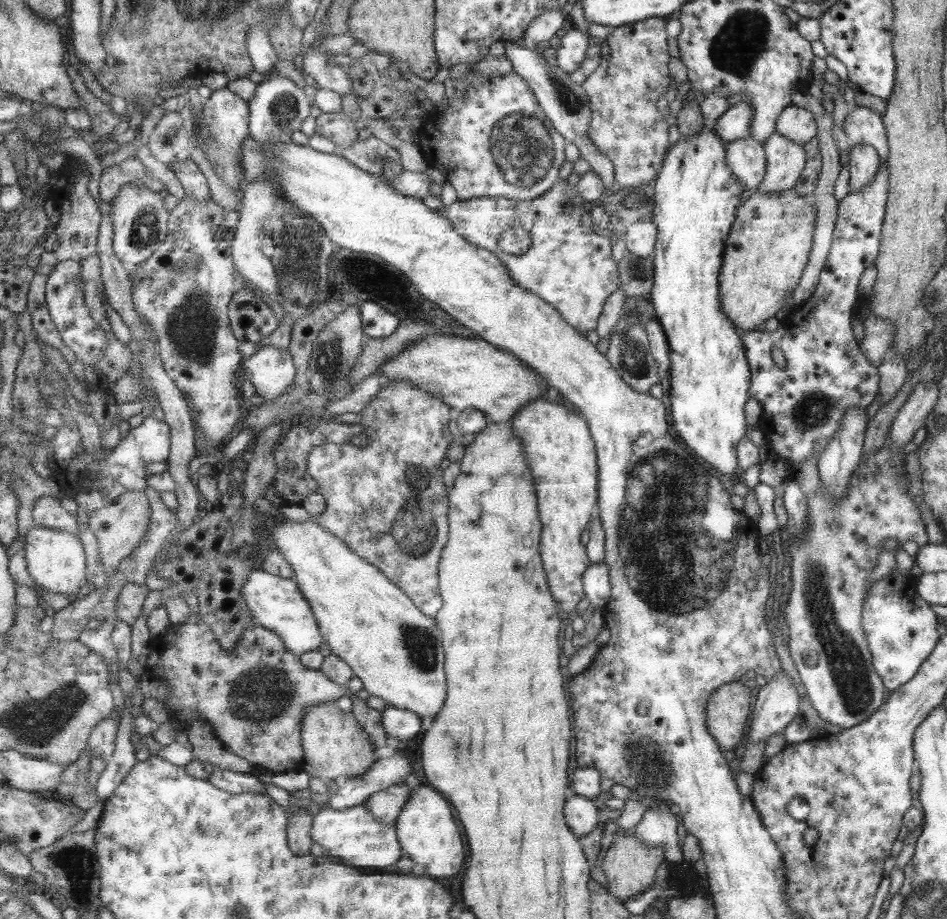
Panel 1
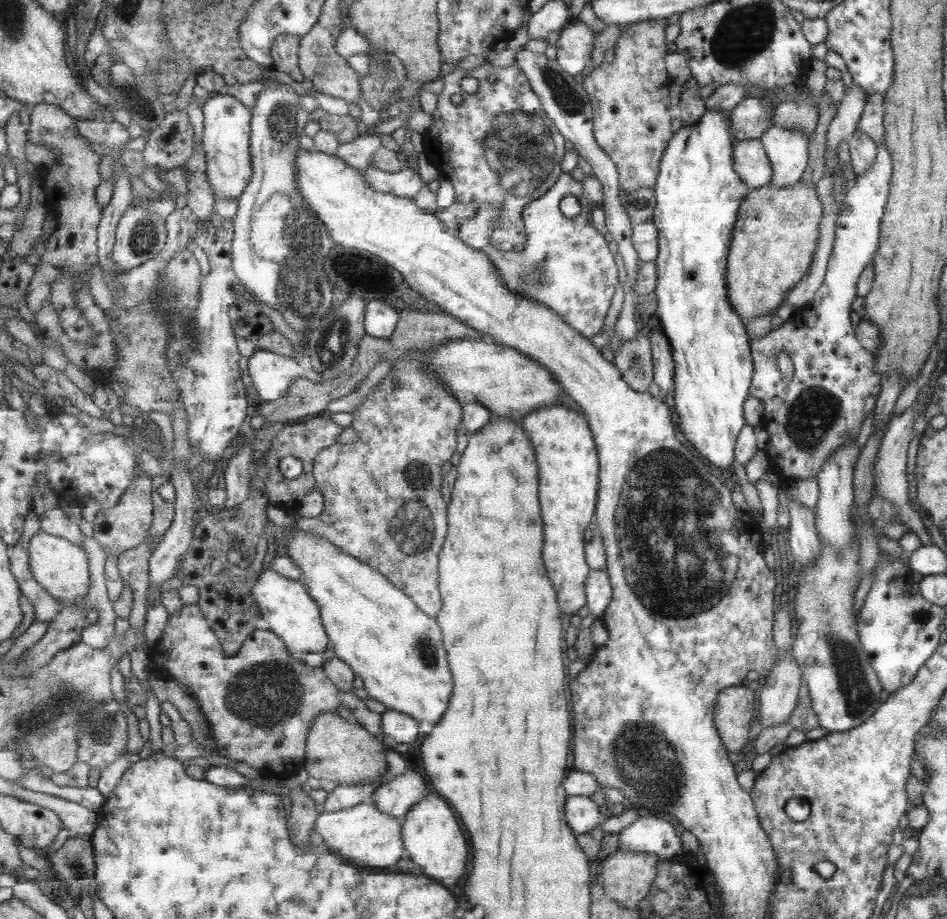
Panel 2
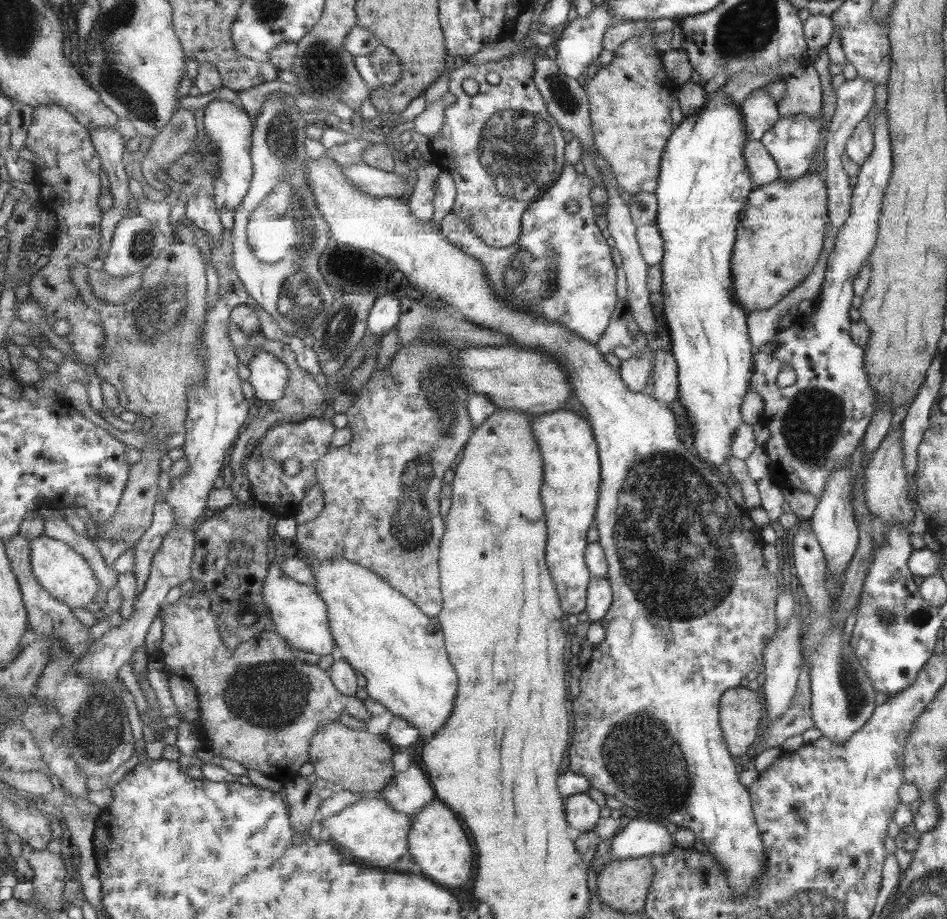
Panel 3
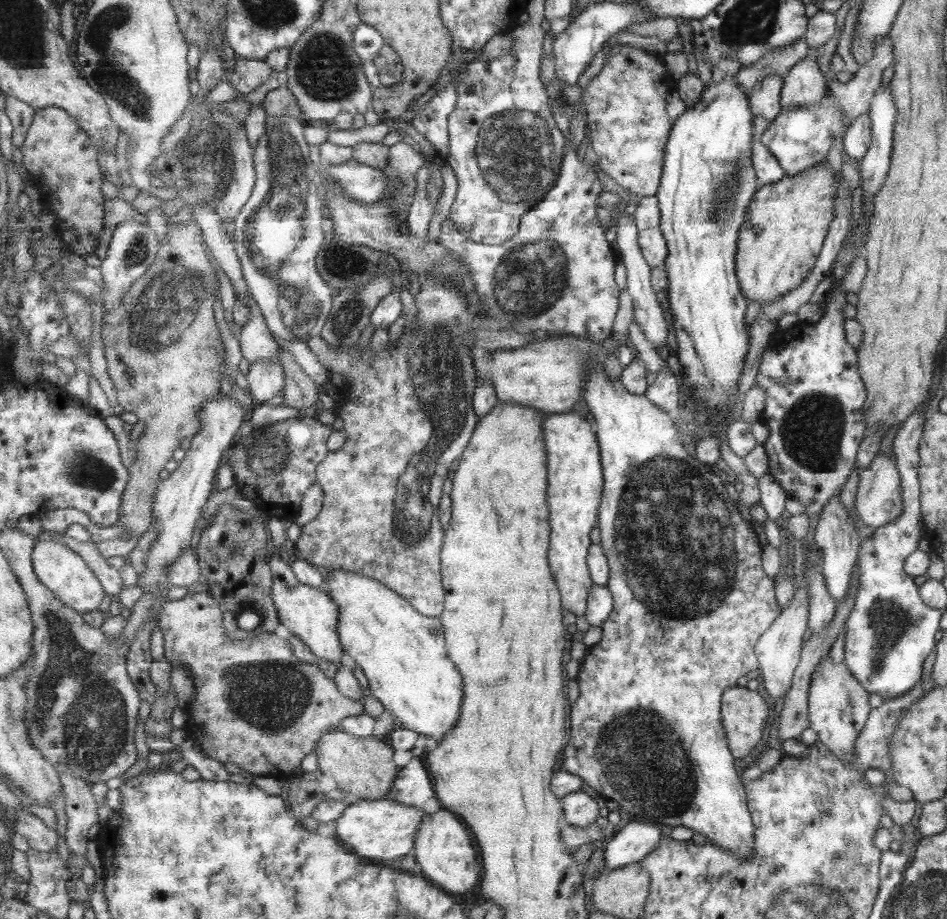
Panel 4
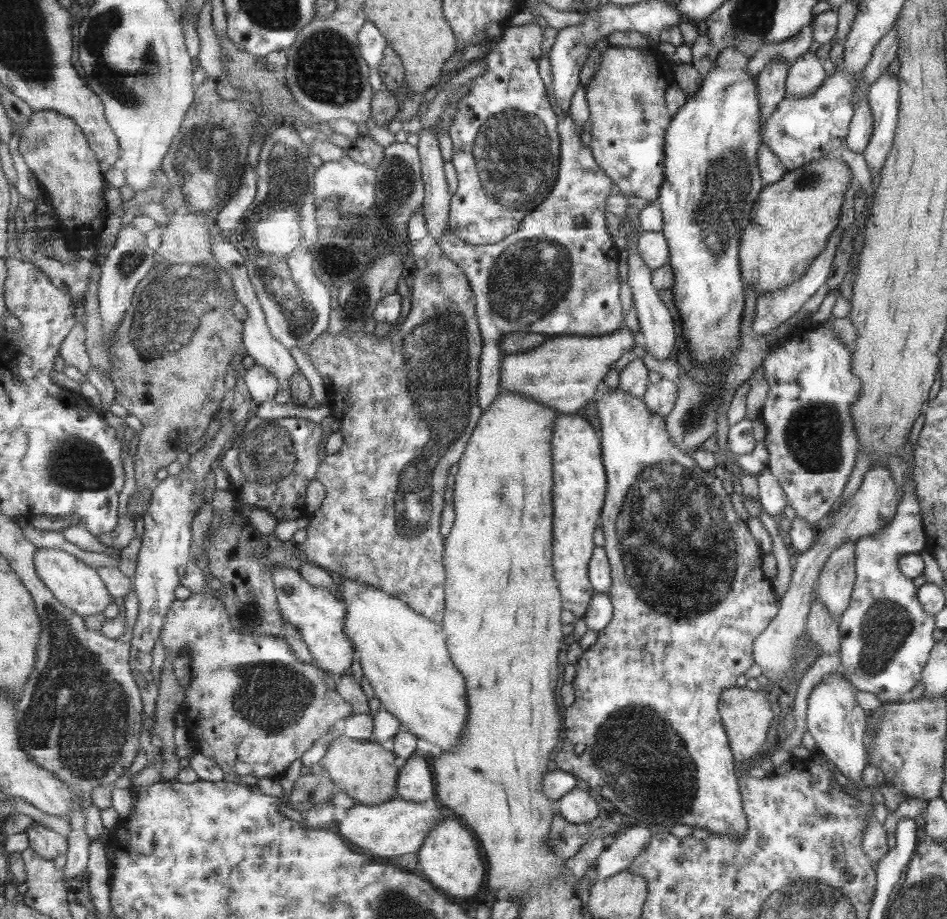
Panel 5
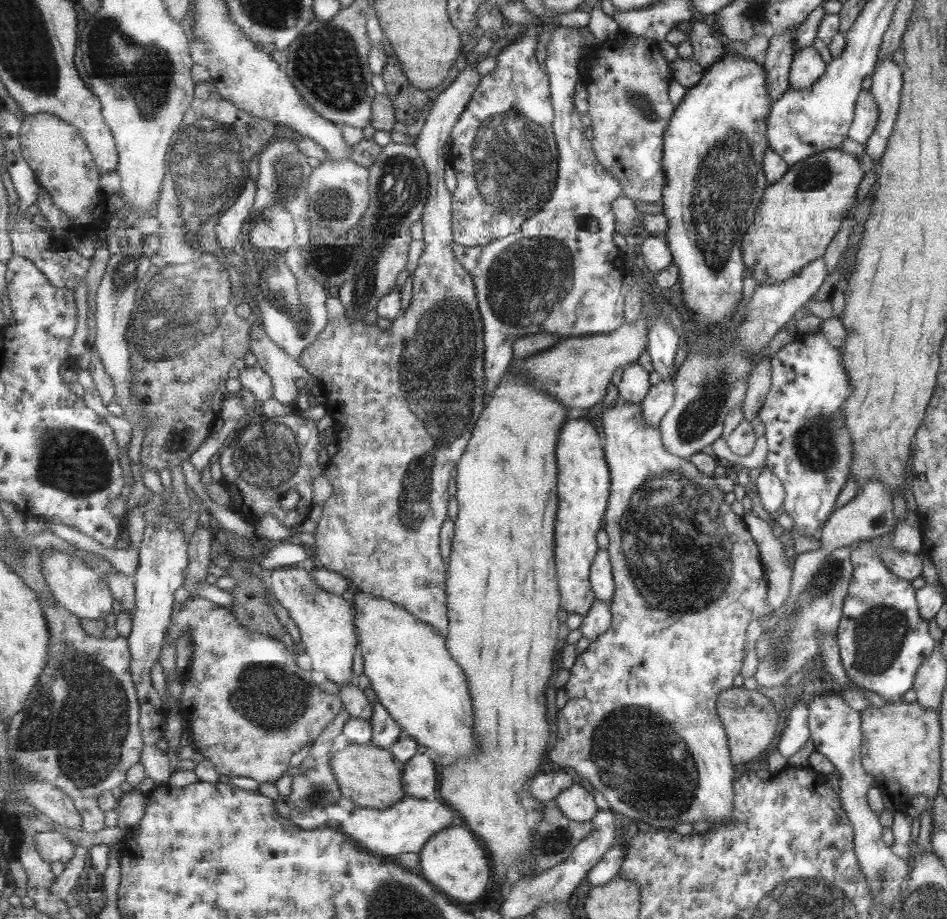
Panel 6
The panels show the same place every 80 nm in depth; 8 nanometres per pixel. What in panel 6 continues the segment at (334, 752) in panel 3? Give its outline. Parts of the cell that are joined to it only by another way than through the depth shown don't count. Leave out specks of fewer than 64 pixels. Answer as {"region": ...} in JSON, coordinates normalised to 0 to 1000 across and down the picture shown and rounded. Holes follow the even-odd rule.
{"region":[[[369,810],[351,820],[350,832],[363,867],[367,867],[376,879],[404,881],[419,876],[430,866],[426,854],[426,838],[419,834],[417,825],[412,815]]]}

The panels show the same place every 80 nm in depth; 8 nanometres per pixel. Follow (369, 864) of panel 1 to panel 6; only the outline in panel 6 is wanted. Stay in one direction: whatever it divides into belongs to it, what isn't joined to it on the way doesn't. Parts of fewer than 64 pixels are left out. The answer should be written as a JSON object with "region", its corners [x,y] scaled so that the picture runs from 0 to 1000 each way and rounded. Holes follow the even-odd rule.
{"region":[[[428,866],[417,877],[404,881],[375,879],[367,891],[357,900],[374,915],[391,925],[394,930],[440,931],[452,918],[452,914],[465,905],[480,898],[480,881],[470,875],[466,868],[452,869]]]}

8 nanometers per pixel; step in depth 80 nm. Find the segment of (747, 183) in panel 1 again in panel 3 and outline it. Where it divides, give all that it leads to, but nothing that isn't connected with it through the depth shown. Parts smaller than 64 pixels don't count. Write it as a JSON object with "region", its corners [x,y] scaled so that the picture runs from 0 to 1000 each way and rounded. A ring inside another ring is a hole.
{"region":[[[787,153],[785,161],[786,182],[794,197],[794,206],[809,202],[822,196],[818,175],[801,153]]]}

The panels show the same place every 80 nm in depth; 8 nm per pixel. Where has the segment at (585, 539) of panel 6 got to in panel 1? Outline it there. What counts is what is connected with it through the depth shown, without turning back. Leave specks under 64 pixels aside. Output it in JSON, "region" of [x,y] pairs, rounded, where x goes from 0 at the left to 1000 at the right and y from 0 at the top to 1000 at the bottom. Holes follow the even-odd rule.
{"region":[[[563,434],[554,441],[541,455],[541,465],[543,471],[550,478],[558,506],[567,524],[568,550],[574,572],[570,600],[583,647],[595,665],[612,664],[612,655],[619,649],[617,625],[624,614],[620,596],[614,590],[614,583],[620,577],[620,570],[624,568],[624,561],[631,555],[634,543],[631,490],[628,479],[624,477],[625,469],[615,450],[609,452],[592,440],[574,434]]]}

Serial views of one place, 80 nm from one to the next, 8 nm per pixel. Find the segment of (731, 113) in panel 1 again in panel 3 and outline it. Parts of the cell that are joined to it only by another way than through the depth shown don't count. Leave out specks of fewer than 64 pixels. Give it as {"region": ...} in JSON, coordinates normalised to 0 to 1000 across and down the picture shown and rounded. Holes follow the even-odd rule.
{"region":[[[805,96],[792,99],[779,115],[789,153],[800,153],[824,128],[819,113]]]}

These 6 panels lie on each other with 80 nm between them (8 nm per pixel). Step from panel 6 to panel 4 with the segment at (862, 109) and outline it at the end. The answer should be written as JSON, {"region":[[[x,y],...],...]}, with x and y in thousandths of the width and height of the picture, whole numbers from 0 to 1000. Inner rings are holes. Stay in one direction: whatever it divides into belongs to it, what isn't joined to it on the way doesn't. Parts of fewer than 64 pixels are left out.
{"region":[[[916,122],[908,124],[894,137],[888,151],[891,168],[908,175],[921,155],[919,125]]]}

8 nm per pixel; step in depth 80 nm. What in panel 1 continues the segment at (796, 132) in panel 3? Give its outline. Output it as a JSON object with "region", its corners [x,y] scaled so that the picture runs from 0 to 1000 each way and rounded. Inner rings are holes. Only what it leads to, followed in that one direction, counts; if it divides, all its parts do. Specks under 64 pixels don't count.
{"region":[[[817,143],[805,158],[808,187],[798,209],[829,209],[836,207],[849,180],[850,168],[846,159]]]}

